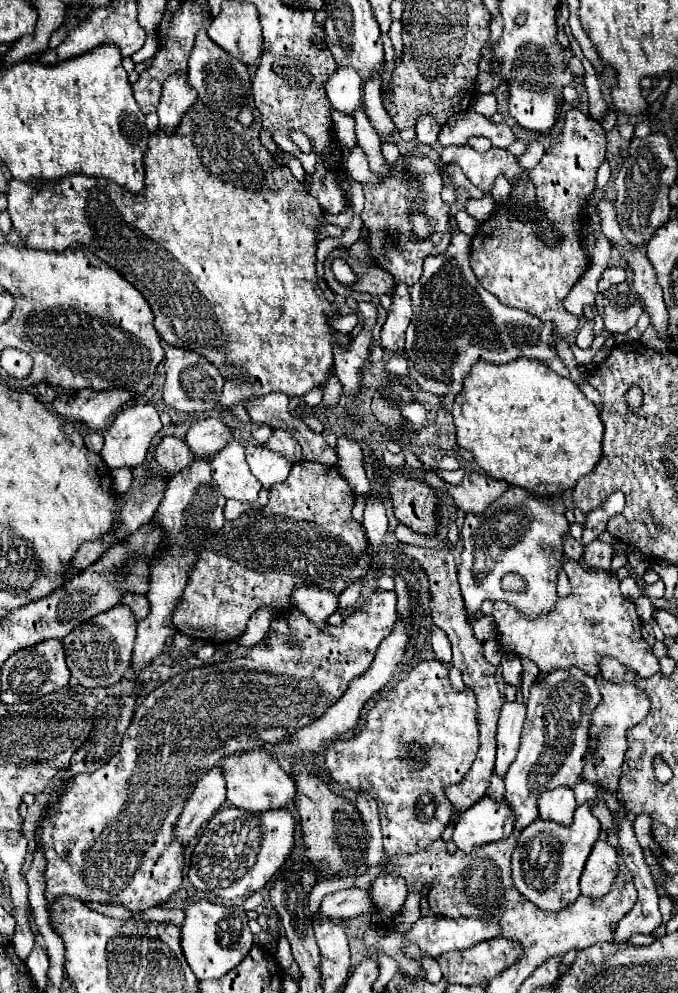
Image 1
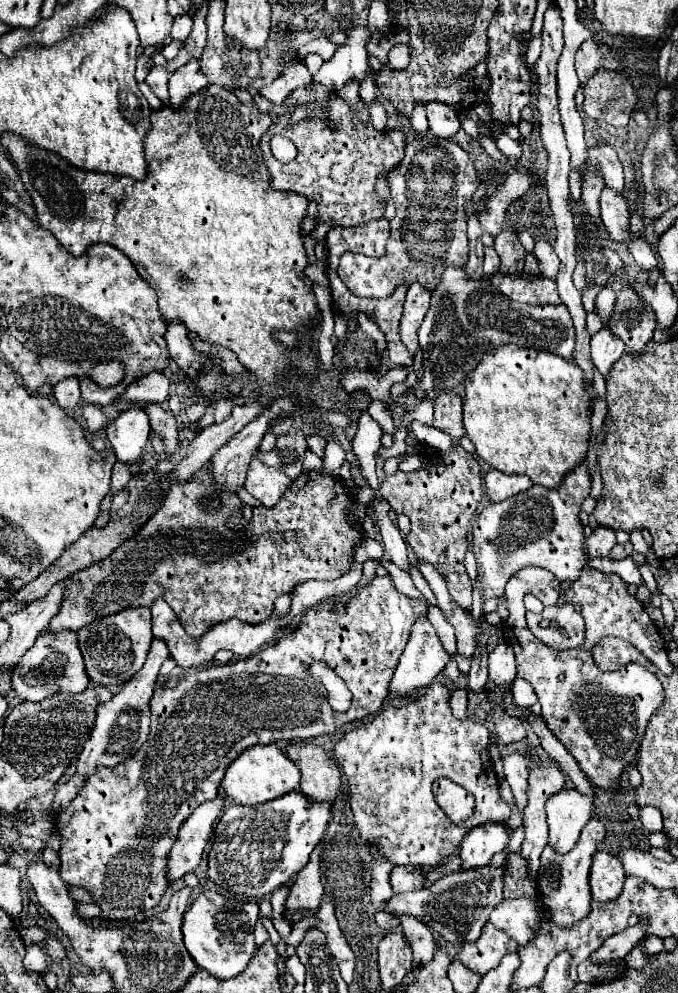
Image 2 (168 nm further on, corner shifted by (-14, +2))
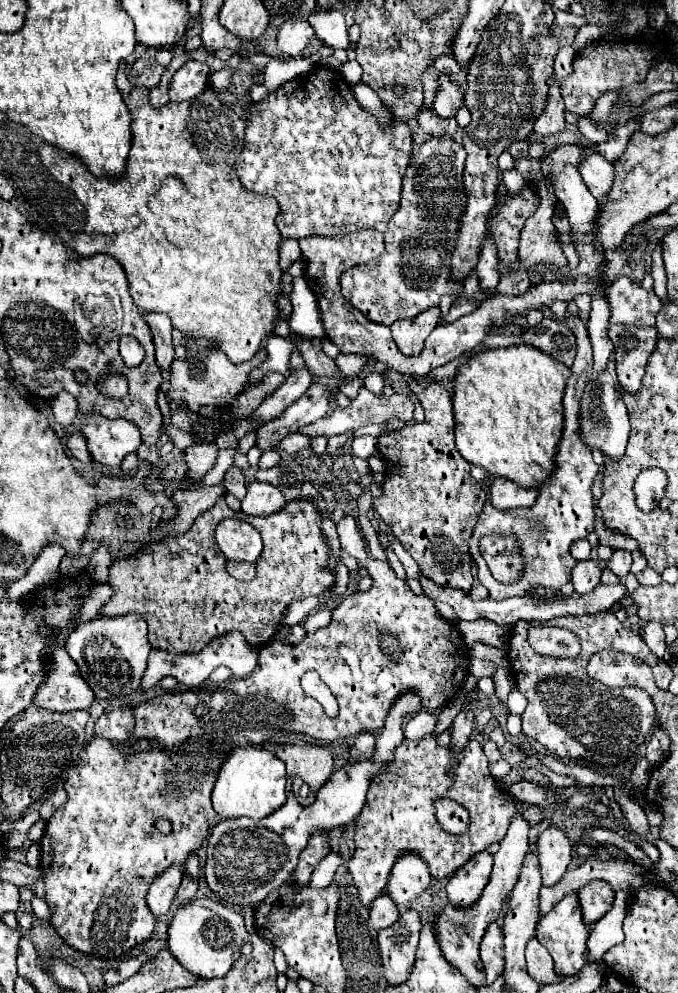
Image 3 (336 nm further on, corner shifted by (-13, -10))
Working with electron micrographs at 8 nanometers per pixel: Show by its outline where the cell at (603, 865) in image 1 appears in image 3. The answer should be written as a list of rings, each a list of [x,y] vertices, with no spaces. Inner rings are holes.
[[[589,881],[577,891],[577,899],[581,905],[583,921],[591,925],[613,907],[615,891],[605,881]]]

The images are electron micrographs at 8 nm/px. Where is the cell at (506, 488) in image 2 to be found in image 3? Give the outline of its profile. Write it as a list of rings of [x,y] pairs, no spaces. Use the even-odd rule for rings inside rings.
[[[497,477],[491,485],[491,503],[503,511],[515,507],[531,507],[537,499],[537,493],[537,487],[523,489],[505,477]]]

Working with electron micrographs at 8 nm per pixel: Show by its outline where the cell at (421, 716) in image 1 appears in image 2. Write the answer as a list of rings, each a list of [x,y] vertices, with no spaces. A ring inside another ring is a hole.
[[[434,681],[432,685],[424,687],[422,693],[418,693],[416,697],[402,701],[398,707],[382,709],[376,719],[372,719],[364,727],[342,735],[342,739],[334,747],[334,757],[348,777],[350,805],[362,839],[370,845],[380,847],[386,859],[392,859],[394,865],[438,865],[460,847],[460,841],[470,827],[482,825],[486,821],[508,821],[510,817],[510,807],[498,795],[498,777],[492,769],[492,759],[488,755],[490,731],[484,723],[476,723],[472,719],[456,719],[448,703],[450,693],[452,687],[442,681]],[[436,777],[446,777],[454,783],[460,783],[476,797],[476,813],[470,819],[460,821],[460,825],[448,819],[448,815],[440,809],[432,795],[432,783]]]

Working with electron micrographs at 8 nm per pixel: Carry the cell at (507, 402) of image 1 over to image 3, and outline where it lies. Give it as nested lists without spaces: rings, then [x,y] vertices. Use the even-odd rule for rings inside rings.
[[[521,345],[521,347],[503,347],[503,349],[485,349],[485,351],[477,351],[469,357],[469,361],[465,365],[459,367],[455,381],[453,381],[453,415],[455,415],[455,447],[461,453],[461,457],[465,461],[469,461],[471,465],[479,465],[483,467],[489,475],[493,477],[507,477],[511,481],[515,481],[521,487],[539,487],[553,471],[555,463],[555,451],[557,451],[557,443],[563,431],[563,405],[561,405],[561,395],[565,389],[565,381],[569,375],[569,367],[565,367],[563,363],[559,363],[557,359],[553,359],[551,355],[539,351],[533,345]]]

